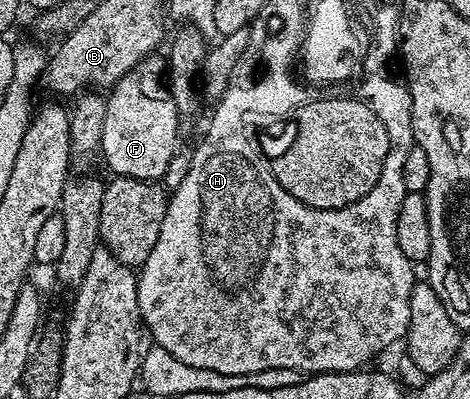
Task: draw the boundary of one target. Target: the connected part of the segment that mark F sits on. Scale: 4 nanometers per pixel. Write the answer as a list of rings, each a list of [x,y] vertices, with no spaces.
[[[152,55],[132,69],[106,94],[105,131],[101,131],[101,161],[104,161],[116,177],[132,177],[143,181],[158,182],[165,175],[165,167],[177,156],[179,145],[179,120],[181,114],[165,80],[165,61]]]

